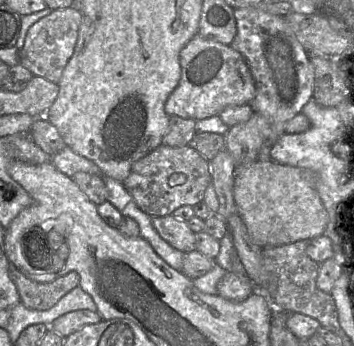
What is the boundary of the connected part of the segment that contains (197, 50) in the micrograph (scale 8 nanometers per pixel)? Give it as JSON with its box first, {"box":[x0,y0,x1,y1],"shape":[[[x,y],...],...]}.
{"box":[165,37,256,120],"shape":[[[193,37],[181,50],[181,79],[165,103],[169,116],[201,120],[228,107],[250,104],[256,96],[256,85],[245,58],[230,45]]]}

